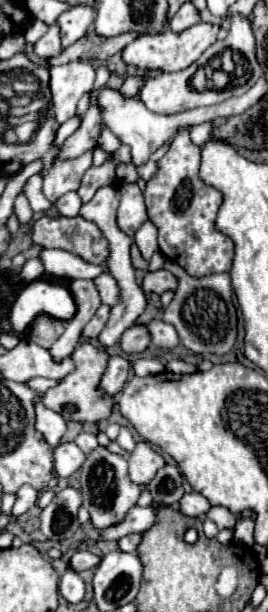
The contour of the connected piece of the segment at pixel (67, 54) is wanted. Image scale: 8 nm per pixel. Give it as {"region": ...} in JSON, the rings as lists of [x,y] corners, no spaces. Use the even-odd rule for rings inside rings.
{"region":[[[90,29],[78,43],[66,47],[60,55],[46,59],[46,65],[60,65],[76,59],[86,59],[86,61],[104,61],[112,57],[114,53],[122,51],[128,43],[132,43],[138,35],[136,33],[122,33],[118,37],[102,37],[94,29]]]}

